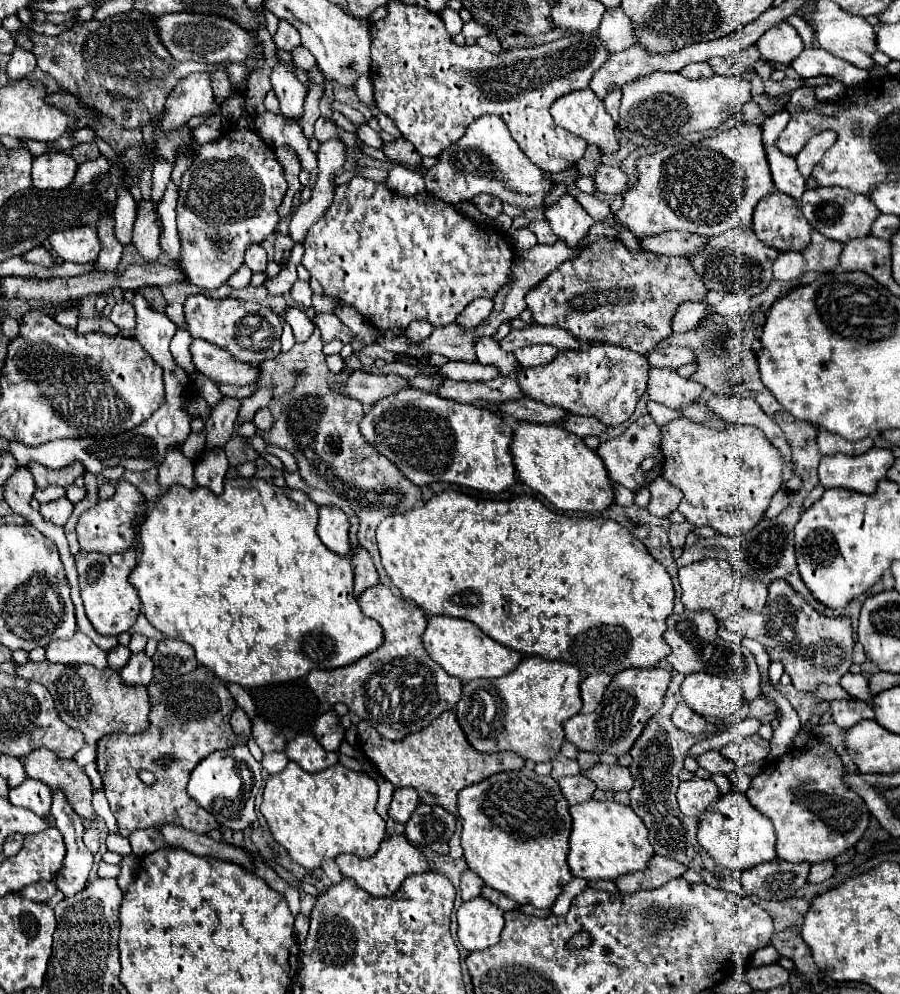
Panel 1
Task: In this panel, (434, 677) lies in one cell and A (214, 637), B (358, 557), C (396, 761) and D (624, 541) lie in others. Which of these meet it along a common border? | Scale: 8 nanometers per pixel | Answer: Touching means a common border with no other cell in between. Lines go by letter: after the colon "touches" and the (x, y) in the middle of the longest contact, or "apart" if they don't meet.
A: touches (364, 654)
B: touches (367, 588)
C: touches (407, 733)
D: touches (409, 600)

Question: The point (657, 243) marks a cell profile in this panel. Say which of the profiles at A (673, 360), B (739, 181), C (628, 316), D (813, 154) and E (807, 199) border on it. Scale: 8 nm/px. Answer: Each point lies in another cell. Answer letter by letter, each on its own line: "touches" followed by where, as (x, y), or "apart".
A: apart
B: touches (674, 230)
C: touches (663, 253)
D: apart
E: apart

